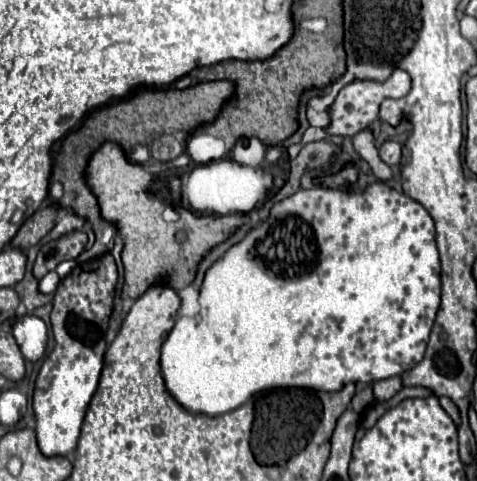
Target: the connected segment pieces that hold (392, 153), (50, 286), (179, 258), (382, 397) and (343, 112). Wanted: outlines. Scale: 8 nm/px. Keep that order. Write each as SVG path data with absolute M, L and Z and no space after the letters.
M388 140L382 144L380 148L380 158L386 162L386 164L398 164L400 162L400 154L402 154L402 148L398 142L394 140Z
M48 272L42 280L40 280L40 292L42 294L52 294L54 292L54 288L58 286L58 274L56 272Z
M106 142L92 154L88 164L88 184L98 196L102 218L114 222L118 234L126 242L122 250L126 278L122 288L124 298L142 296L162 276L170 280L168 284L174 290L190 286L196 278L202 258L214 246L226 242L240 226L236 216L196 216L186 210L182 210L182 218L176 224L164 222L164 202L156 196L156 192L148 192L148 186L152 186L154 178L156 174L148 172L136 162L130 162L122 146L116 142Z
M392 376L392 378L386 378L386 380L374 382L372 388L374 388L374 398L378 402L386 402L402 388L402 382L400 382L400 376Z
M394 70L394 74L390 76L390 80L386 82L372 82L372 80L364 80L364 82L352 82L348 84L344 90L340 90L336 102L330 108L330 116L332 116L332 124L326 128L328 134L336 134L336 136L356 136L358 132L362 132L368 124L372 124L378 116L378 108L380 102L388 96L400 98L406 96L410 90L410 76L404 70Z

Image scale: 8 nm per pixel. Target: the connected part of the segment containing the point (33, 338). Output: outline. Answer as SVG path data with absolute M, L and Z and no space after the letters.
M22 316L12 324L12 334L22 350L22 354L36 362L38 358L42 358L44 350L46 350L46 340L48 340L48 328L46 324L38 318L38 316Z

